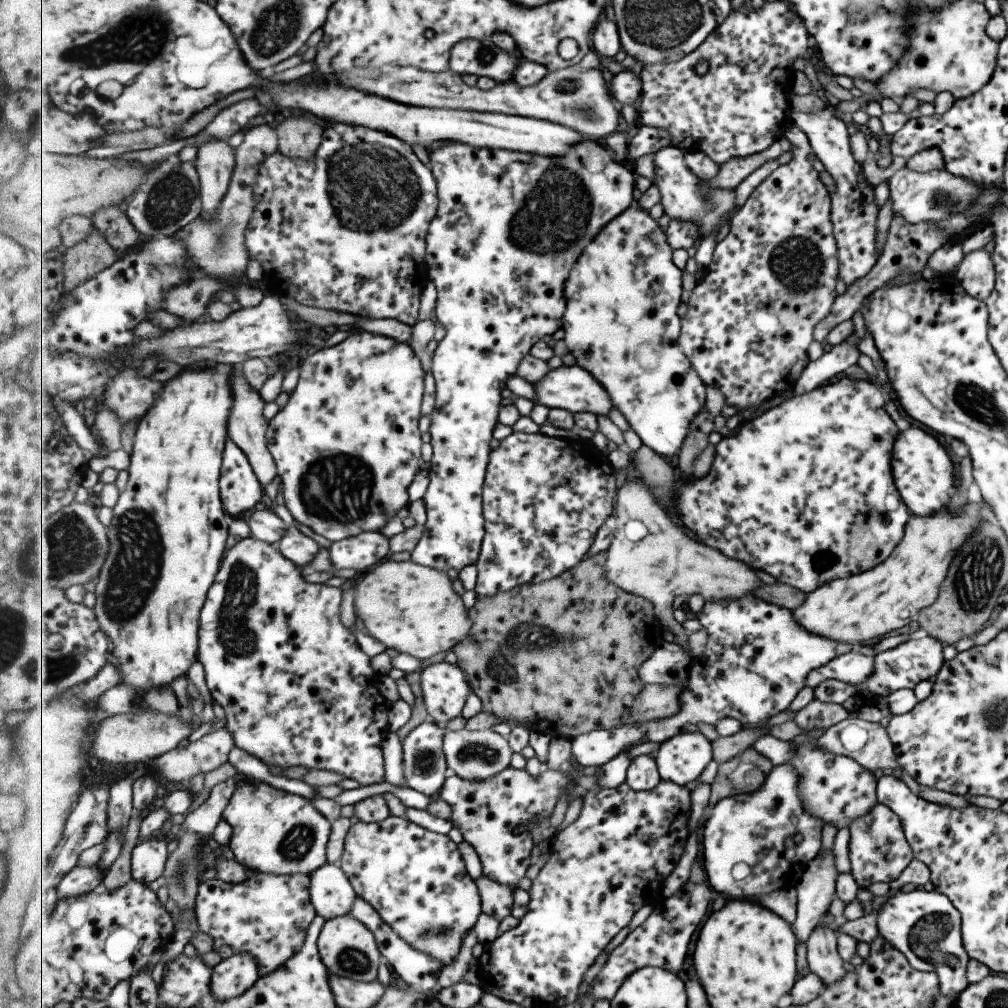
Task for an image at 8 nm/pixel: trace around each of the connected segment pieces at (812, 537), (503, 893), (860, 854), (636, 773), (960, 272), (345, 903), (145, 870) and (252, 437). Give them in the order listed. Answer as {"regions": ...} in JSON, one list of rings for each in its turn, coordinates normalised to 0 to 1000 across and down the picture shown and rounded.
{"regions":[[[[838,372],[831,379],[818,381],[802,391],[788,392],[775,402],[747,416],[739,417],[730,431],[717,434],[709,443],[711,446],[706,468],[700,474],[675,474],[672,486],[672,515],[696,540],[715,546],[720,552],[737,556],[748,564],[757,565],[775,578],[789,581],[800,589],[808,587],[815,579],[869,563],[885,550],[885,546],[895,536],[901,515],[905,512],[894,495],[885,472],[885,444],[892,427],[877,405],[878,398],[878,389],[873,389],[863,377],[847,377]]],[[[481,868],[474,871],[473,876],[479,886],[480,906],[494,909],[496,913],[504,911],[510,901],[512,881],[508,881],[506,877],[496,877]]],[[[871,797],[859,810],[847,813],[841,823],[845,871],[854,881],[860,881],[867,875],[882,875],[889,878],[890,871],[893,871],[897,862],[907,852],[892,810],[887,808],[884,802]]],[[[650,748],[635,749],[628,753],[623,766],[623,778],[633,784],[651,784],[657,776],[658,770]]],[[[974,247],[957,254],[946,274],[960,294],[977,299],[987,285],[987,266],[983,253]]],[[[325,855],[310,867],[310,895],[324,913],[347,908],[355,885],[337,857]]],[[[148,832],[137,837],[131,846],[131,869],[133,872],[151,877],[160,873],[169,851],[168,833]]],[[[231,365],[230,369],[230,387],[234,395],[232,407],[230,407],[230,415],[228,420],[228,434],[232,436],[246,450],[250,462],[252,462],[258,478],[261,482],[266,482],[269,478],[274,476],[274,472],[278,472],[276,460],[272,450],[267,445],[268,438],[266,438],[266,428],[268,425],[268,418],[264,415],[262,407],[264,407],[264,396],[259,389],[254,389],[252,383],[248,383],[248,377],[244,377],[242,368],[237,365]]]]}

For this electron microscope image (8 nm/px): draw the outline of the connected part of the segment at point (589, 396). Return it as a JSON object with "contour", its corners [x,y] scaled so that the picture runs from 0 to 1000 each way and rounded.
{"contour":[[[573,361],[568,363],[558,362],[548,367],[548,371],[542,373],[542,377],[538,377],[531,384],[534,387],[532,400],[542,402],[547,406],[562,406],[569,409],[569,411],[589,410],[593,413],[603,413],[607,406],[611,406],[611,401],[609,401],[605,389],[594,378],[594,374],[590,374],[582,365],[577,365]]]}

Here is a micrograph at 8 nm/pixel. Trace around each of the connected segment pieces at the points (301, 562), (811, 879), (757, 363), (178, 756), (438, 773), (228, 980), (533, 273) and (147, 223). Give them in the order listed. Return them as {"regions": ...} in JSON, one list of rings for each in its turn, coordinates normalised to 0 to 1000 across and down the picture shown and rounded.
{"regions":[[[[290,521],[284,534],[276,540],[277,545],[297,562],[306,562],[310,556],[313,556],[315,548],[319,546],[319,542],[304,532],[299,524],[295,521]]],[[[819,843],[813,847],[795,869],[793,877],[793,913],[789,920],[792,933],[800,933],[812,915],[821,907],[829,885],[832,868],[827,857],[827,845]]],[[[785,122],[780,135],[786,140],[786,159],[772,166],[743,195],[740,202],[735,205],[725,222],[723,233],[712,241],[709,250],[709,257],[704,264],[698,278],[692,280],[688,288],[688,293],[683,301],[682,313],[678,315],[678,328],[675,334],[675,341],[679,351],[686,354],[687,361],[697,373],[704,383],[713,385],[721,394],[721,401],[729,403],[733,409],[740,405],[754,403],[761,397],[766,397],[770,393],[776,393],[778,389],[786,389],[791,384],[794,372],[798,369],[802,361],[802,343],[806,341],[808,325],[812,319],[815,319],[829,296],[829,276],[831,276],[831,243],[827,240],[827,228],[825,218],[823,218],[823,194],[817,187],[817,183],[812,177],[812,171],[806,167],[802,153],[804,153],[804,137],[792,124]]],[[[223,720],[210,725],[206,730],[200,732],[200,734],[189,736],[188,740],[185,740],[185,742],[181,742],[181,744],[177,742],[162,748],[154,756],[156,765],[152,764],[152,766],[154,768],[158,767],[168,775],[175,776],[175,778],[185,778],[185,776],[190,778],[190,774],[192,774],[194,770],[208,768],[208,766],[216,764],[218,760],[222,760],[222,758],[228,755],[228,748],[230,748],[230,744],[232,744],[234,740],[232,728]]],[[[432,715],[418,718],[406,728],[401,739],[401,767],[407,781],[420,786],[428,791],[437,790],[440,780],[444,776],[444,769],[447,767],[444,762],[444,754],[440,748],[440,730],[444,727],[443,722]]],[[[240,944],[227,951],[221,951],[212,959],[210,984],[218,994],[232,992],[249,983],[260,970],[256,950],[248,944]]],[[[581,136],[579,141],[571,143],[567,151],[560,157],[538,155],[538,153],[526,153],[510,151],[509,149],[494,149],[491,147],[470,147],[464,143],[454,141],[441,141],[437,143],[429,153],[427,165],[436,180],[437,189],[437,214],[433,214],[429,222],[429,234],[425,234],[425,246],[429,246],[429,254],[425,254],[425,264],[429,266],[429,278],[435,286],[434,303],[430,310],[433,317],[443,325],[443,332],[438,338],[434,348],[429,353],[429,367],[434,377],[435,391],[434,403],[429,413],[427,430],[431,452],[427,467],[428,479],[425,490],[422,492],[426,515],[422,523],[421,532],[417,540],[410,546],[409,556],[421,562],[446,567],[448,563],[456,568],[465,562],[473,561],[479,550],[479,540],[483,532],[483,513],[481,512],[480,485],[483,479],[484,465],[488,456],[488,435],[490,427],[496,420],[496,411],[503,398],[498,389],[504,386],[504,377],[508,373],[514,373],[516,362],[520,355],[528,349],[528,345],[542,333],[550,333],[559,325],[559,319],[563,308],[563,286],[565,270],[569,262],[575,258],[575,254],[581,250],[581,246],[591,238],[595,230],[599,228],[609,217],[617,214],[629,201],[632,200],[634,191],[631,182],[633,172],[626,162],[611,159],[607,149],[598,141],[585,139]]],[[[175,153],[162,161],[159,167],[149,171],[143,187],[137,188],[137,192],[127,203],[126,211],[133,224],[145,236],[159,238],[173,235],[199,214],[202,208],[200,192],[200,180],[195,164],[190,160],[183,161]]]]}

